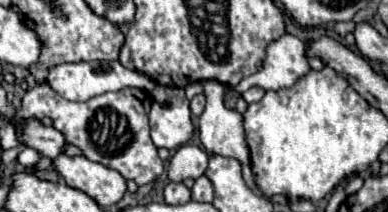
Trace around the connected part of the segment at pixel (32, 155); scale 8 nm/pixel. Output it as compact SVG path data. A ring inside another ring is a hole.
M27 147L27 149L25 149L21 155L19 155L19 159L17 159L17 161L19 161L23 167L31 169L31 167L33 167L33 165L35 165L39 159L41 159L41 153L39 153L37 149L31 149L31 147Z

